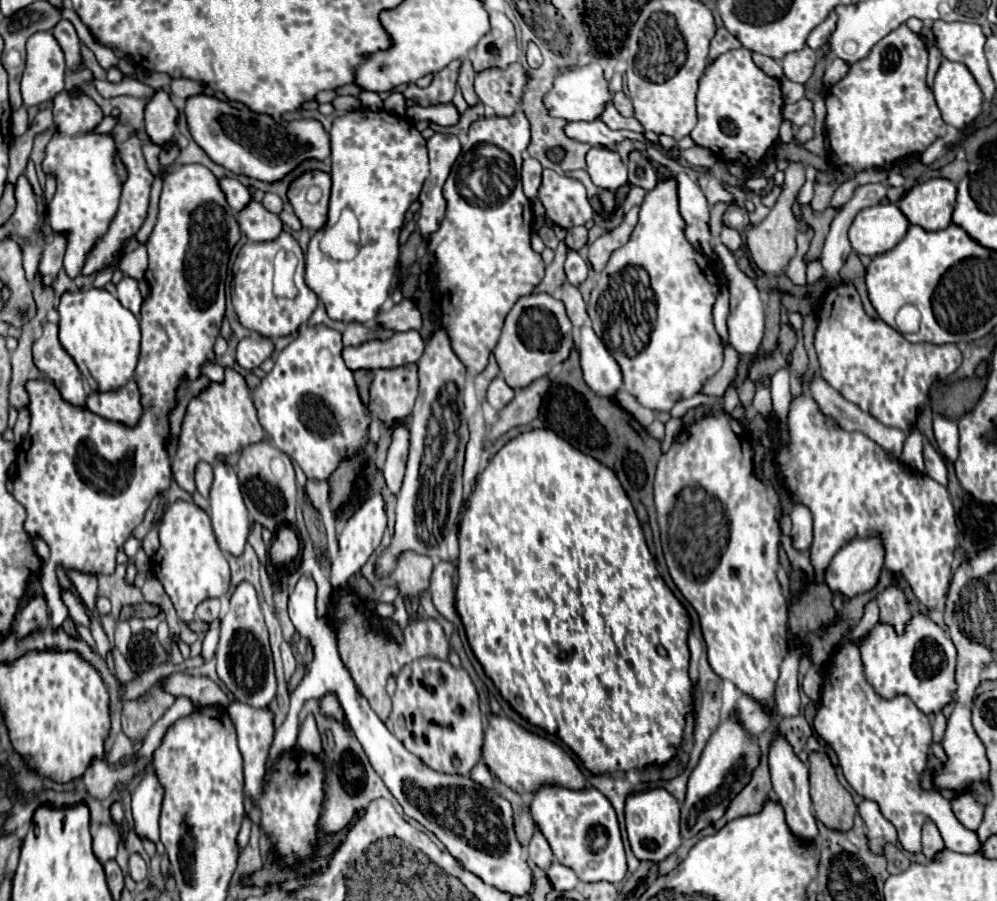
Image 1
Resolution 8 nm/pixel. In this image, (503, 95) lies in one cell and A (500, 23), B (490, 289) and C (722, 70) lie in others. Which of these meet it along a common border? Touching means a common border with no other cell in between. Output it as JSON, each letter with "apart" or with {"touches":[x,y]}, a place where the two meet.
{"A":{"touches":[499,67]},"B":{"touches":[505,116]},"C":"apart"}

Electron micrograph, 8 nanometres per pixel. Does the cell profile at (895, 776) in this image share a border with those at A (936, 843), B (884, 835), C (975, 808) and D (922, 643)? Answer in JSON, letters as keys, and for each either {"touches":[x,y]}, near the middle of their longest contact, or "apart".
{"A":{"touches":[937,829]},"B":{"touches":[884,817]},"C":{"touches":[958,819]},"D":{"touches":[878,693]}}

